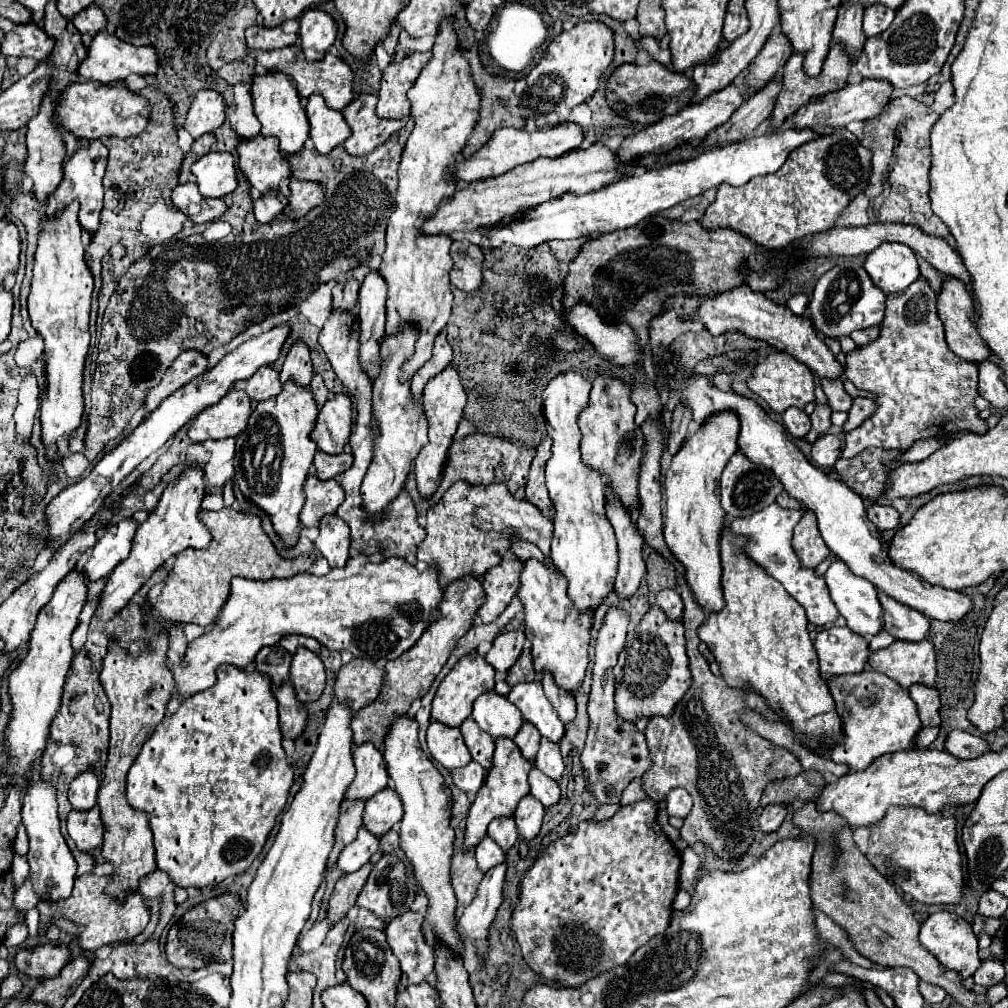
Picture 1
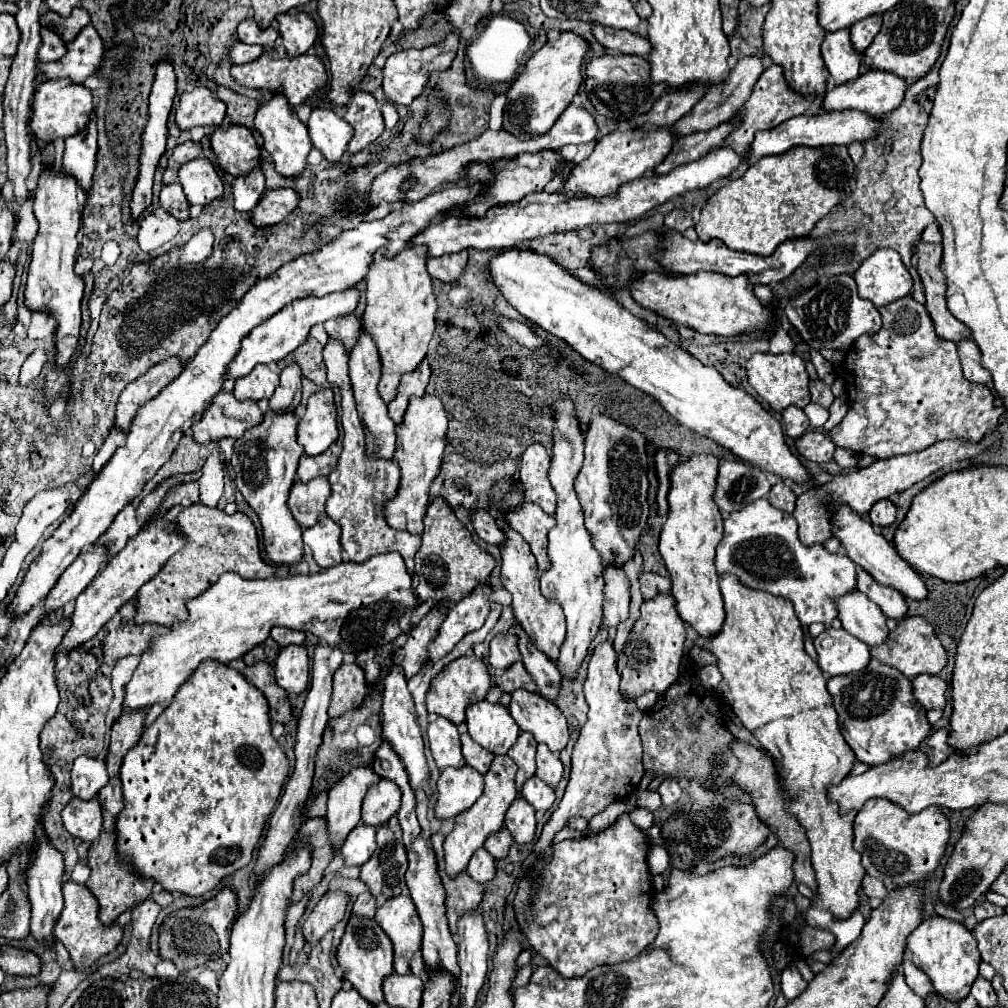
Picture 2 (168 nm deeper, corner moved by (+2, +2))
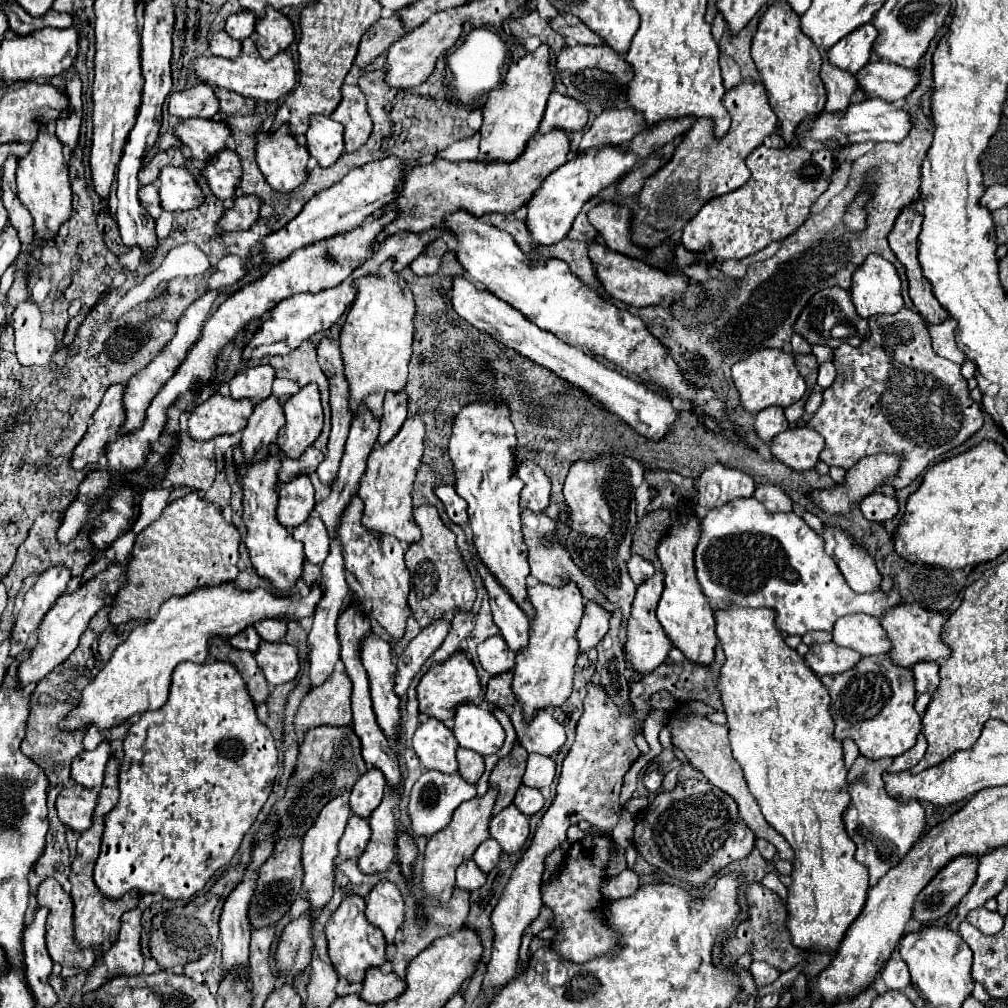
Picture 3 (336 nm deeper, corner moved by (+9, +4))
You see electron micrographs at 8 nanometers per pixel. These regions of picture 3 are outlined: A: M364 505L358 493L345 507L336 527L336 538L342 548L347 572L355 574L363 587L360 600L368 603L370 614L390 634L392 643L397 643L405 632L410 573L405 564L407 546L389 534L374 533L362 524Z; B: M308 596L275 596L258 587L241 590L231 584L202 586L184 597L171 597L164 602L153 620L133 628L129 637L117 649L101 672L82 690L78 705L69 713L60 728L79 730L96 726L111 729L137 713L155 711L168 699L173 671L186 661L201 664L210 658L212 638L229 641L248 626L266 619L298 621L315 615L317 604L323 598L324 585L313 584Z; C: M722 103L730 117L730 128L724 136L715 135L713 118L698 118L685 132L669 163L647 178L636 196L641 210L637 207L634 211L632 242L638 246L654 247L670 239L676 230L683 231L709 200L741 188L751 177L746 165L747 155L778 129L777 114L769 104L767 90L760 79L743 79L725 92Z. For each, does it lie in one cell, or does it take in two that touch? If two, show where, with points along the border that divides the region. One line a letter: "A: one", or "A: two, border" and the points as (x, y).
A: one
B: one
C: one

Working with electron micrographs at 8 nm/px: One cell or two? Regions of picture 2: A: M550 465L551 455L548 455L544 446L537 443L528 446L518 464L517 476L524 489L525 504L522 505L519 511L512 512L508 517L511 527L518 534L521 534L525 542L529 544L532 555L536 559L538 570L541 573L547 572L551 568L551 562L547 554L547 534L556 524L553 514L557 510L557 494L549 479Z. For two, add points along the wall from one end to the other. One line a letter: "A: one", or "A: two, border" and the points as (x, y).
A: two, border (525, 501), (535, 503), (545, 513), (552, 515)

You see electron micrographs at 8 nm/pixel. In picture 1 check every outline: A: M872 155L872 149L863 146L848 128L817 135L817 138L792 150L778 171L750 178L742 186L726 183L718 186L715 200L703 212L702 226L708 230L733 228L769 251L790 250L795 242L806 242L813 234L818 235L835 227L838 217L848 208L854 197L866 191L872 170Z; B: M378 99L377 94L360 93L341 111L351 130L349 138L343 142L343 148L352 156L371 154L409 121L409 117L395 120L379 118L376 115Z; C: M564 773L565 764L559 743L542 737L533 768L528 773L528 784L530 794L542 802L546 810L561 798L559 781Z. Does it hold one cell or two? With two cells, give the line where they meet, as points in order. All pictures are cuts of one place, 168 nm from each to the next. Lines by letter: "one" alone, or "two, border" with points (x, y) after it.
A: one
B: one
C: two, border (533, 767), (537, 767), (558, 781)

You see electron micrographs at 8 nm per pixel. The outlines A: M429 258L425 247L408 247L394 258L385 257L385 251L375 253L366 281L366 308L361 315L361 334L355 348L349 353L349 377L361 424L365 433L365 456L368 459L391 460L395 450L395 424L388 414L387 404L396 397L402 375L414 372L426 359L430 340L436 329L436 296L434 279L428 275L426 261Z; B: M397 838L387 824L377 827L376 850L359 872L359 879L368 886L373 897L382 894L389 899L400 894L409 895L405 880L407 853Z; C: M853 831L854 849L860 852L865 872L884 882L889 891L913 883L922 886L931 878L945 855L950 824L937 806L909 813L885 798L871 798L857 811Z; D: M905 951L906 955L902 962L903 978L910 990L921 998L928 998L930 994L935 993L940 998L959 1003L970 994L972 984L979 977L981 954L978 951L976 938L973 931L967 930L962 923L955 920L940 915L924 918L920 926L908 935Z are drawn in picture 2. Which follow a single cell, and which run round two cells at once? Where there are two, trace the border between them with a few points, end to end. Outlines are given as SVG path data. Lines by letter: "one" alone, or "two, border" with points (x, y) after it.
A: two, border (361, 329), (373, 341), (379, 356), (380, 375), (377, 383), (377, 392), (386, 405)
B: one
C: one
D: two, border (906, 953), (911, 961), (928, 978), (933, 992)

